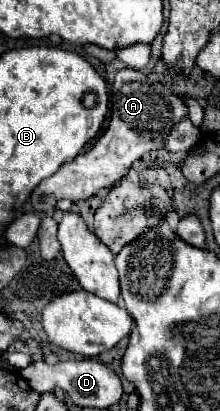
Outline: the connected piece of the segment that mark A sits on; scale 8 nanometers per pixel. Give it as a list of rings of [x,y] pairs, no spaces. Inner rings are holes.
[[[119,69],[111,83],[111,121],[105,133],[97,139],[91,151],[77,155],[73,161],[63,163],[59,171],[43,179],[29,199],[33,199],[33,209],[45,213],[59,199],[89,199],[103,187],[113,187],[121,181],[125,171],[143,155],[153,149],[167,151],[189,151],[199,141],[201,131],[189,121],[187,107],[181,97],[177,97],[171,87],[161,81],[151,81],[145,73],[137,69]]]

